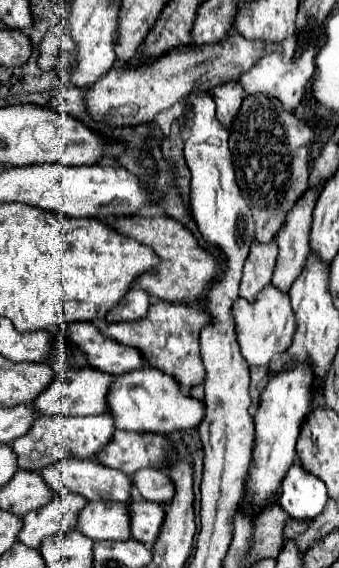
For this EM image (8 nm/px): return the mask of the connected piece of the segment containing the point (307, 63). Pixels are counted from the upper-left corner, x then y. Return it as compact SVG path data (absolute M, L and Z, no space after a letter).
M310 36L310 40L306 42L304 50L298 54L298 58L292 58L292 60L284 62L282 52L274 52L274 54L264 56L258 64L254 64L246 74L240 76L244 92L246 94L264 92L266 96L274 96L274 98L282 100L286 110L294 110L300 104L300 100L302 100L304 92L306 92L306 86L308 86L308 82L310 82L310 78L314 74L314 68L316 68L314 66L314 58L318 54L318 48L320 48L318 36Z

